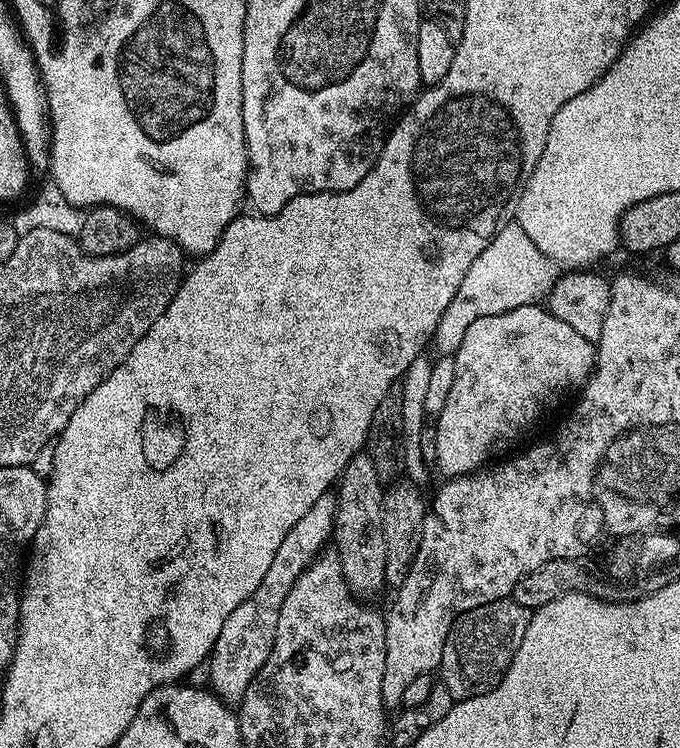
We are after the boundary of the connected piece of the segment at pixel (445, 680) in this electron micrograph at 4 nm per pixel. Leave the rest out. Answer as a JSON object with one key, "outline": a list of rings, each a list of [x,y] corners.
{"outline":[[[509,598],[478,606],[453,622],[446,646],[442,646],[442,662],[438,669],[439,683],[450,690],[453,701],[481,696],[499,684],[512,665],[518,646],[522,646],[529,615],[529,609]]]}

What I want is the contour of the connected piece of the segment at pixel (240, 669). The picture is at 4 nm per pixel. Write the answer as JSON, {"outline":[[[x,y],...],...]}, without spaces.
{"outline":[[[335,495],[318,498],[318,502],[314,502],[314,506],[310,506],[310,510],[306,510],[306,514],[294,522],[294,530],[282,538],[282,546],[278,546],[278,554],[274,554],[274,562],[270,562],[270,570],[266,570],[266,578],[262,578],[258,590],[254,590],[251,598],[242,602],[242,606],[238,606],[238,610],[234,610],[234,614],[222,622],[212,655],[206,661],[207,683],[221,700],[239,702],[246,694],[246,686],[250,686],[258,670],[262,670],[266,658],[270,658],[282,602],[286,602],[286,594],[290,594],[296,579],[325,551],[324,543],[333,539],[335,527]]]}

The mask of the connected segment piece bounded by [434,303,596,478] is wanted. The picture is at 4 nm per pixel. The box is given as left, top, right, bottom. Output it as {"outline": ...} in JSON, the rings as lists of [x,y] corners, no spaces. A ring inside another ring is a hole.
{"outline":[[[539,303],[518,306],[508,313],[494,314],[492,317],[478,318],[466,330],[461,346],[454,355],[454,386],[450,386],[450,398],[446,398],[446,406],[442,406],[434,420],[438,444],[434,464],[448,478],[466,476],[485,467],[495,444],[504,444],[519,432],[526,431],[539,418],[540,412],[554,407],[571,388],[583,389],[592,377],[592,369],[596,367],[593,341],[578,334],[578,330],[573,330],[571,326],[566,326],[562,318]]]}

